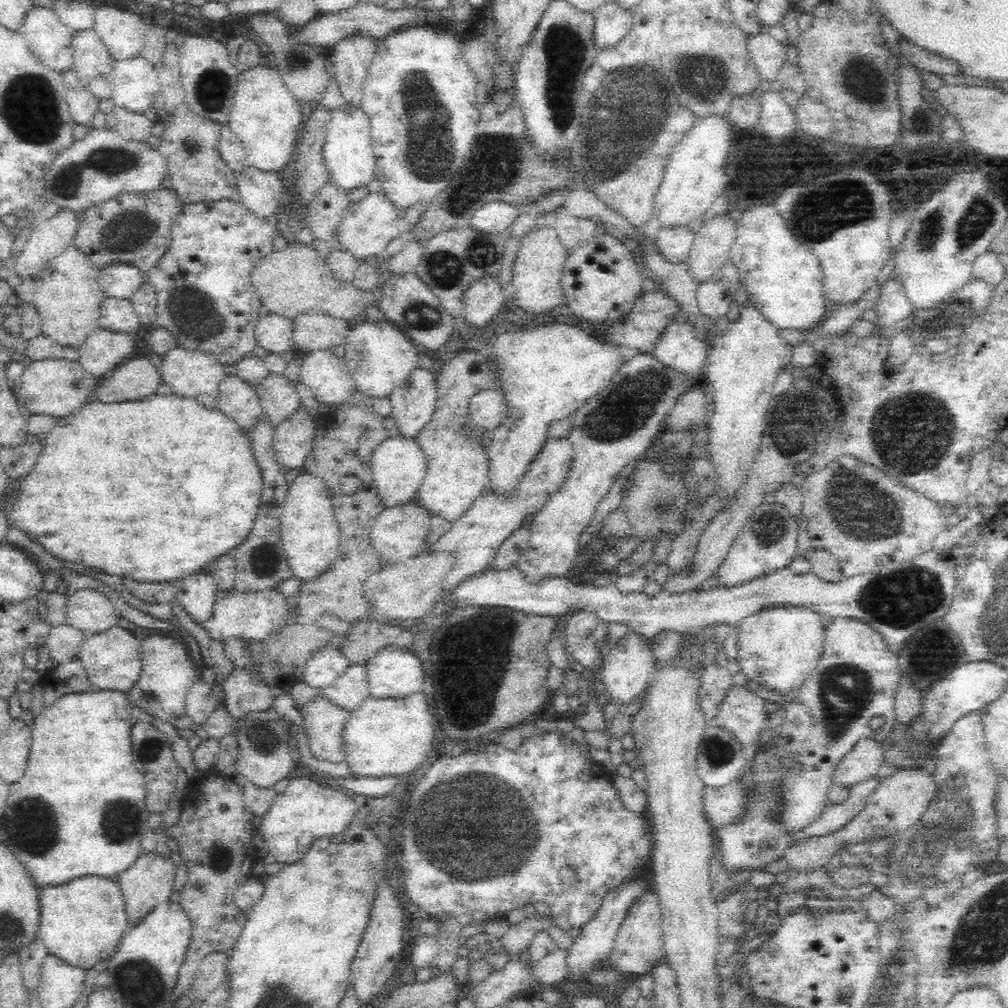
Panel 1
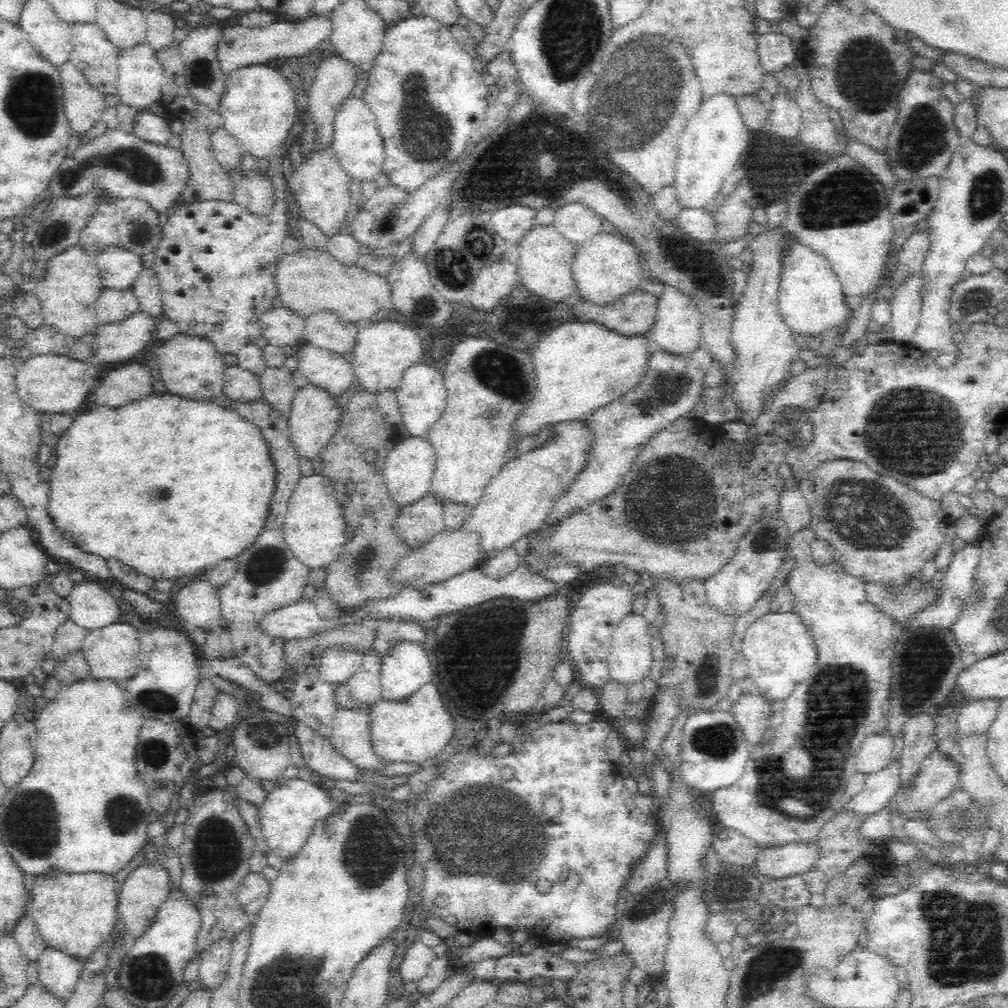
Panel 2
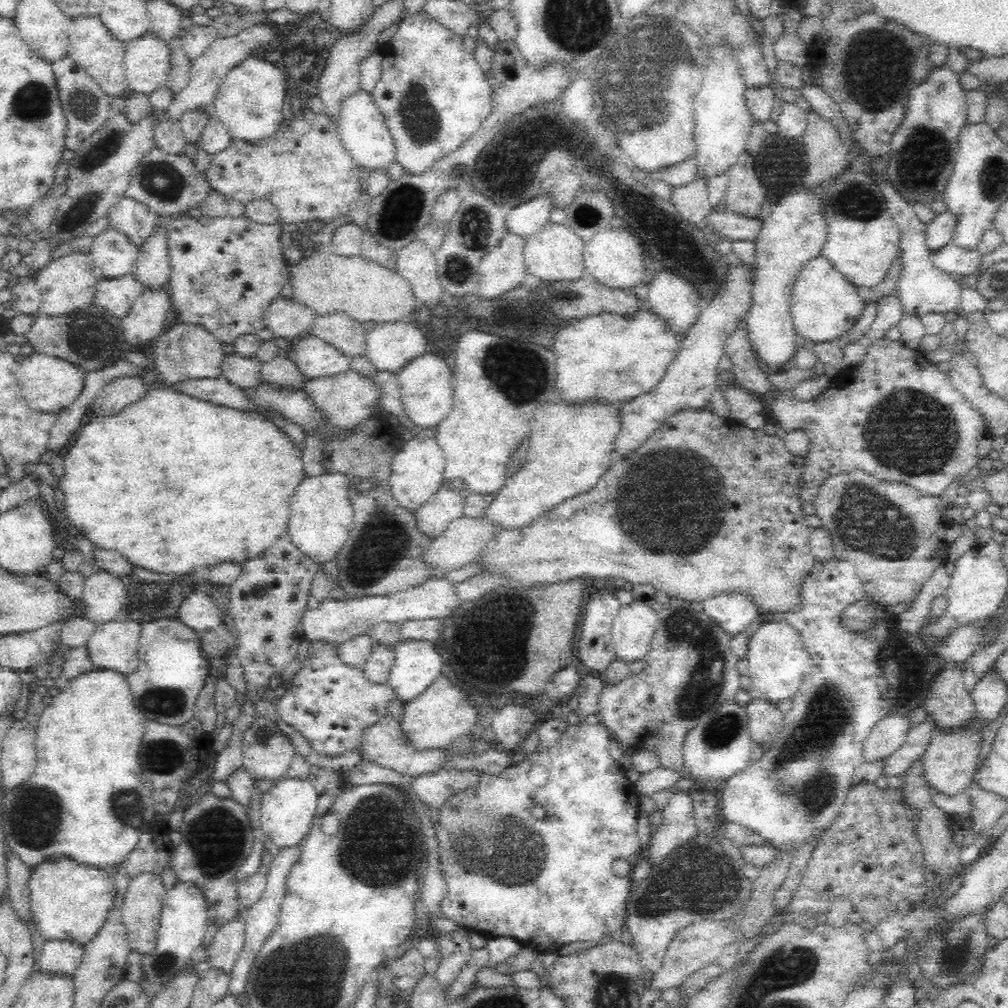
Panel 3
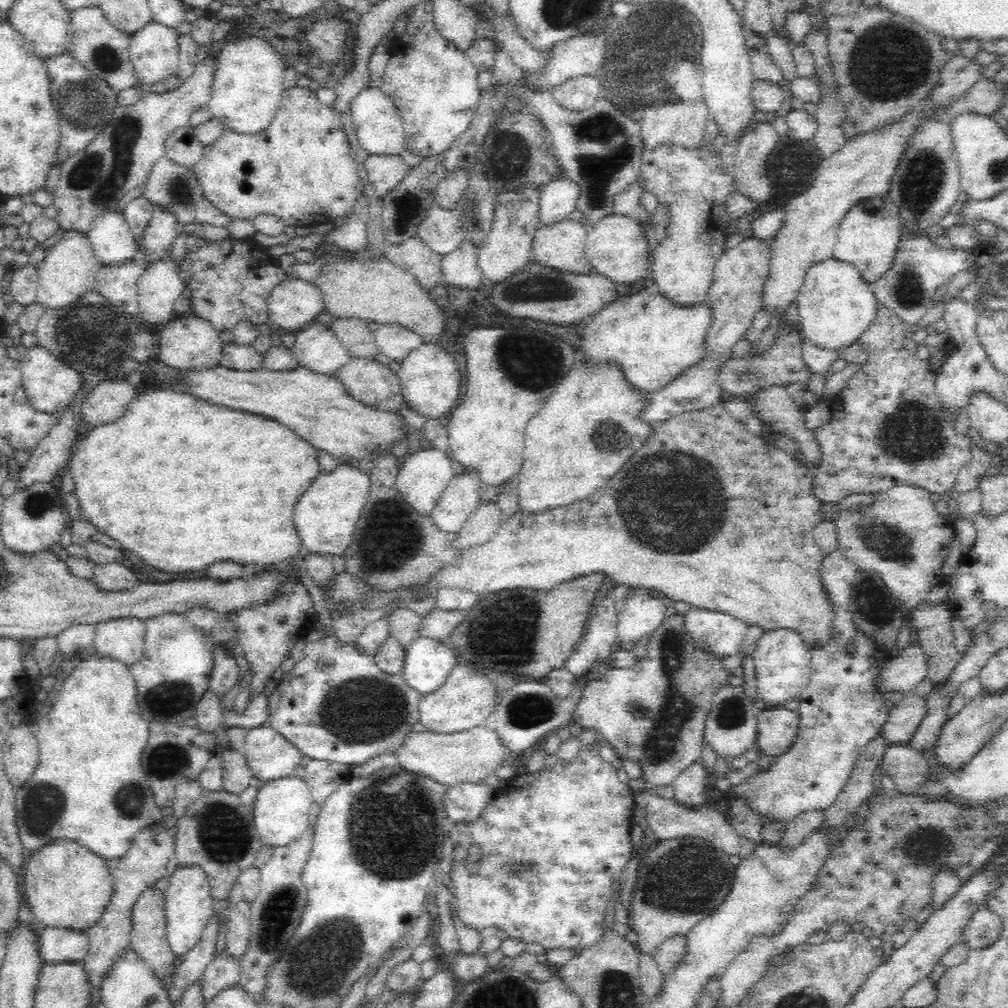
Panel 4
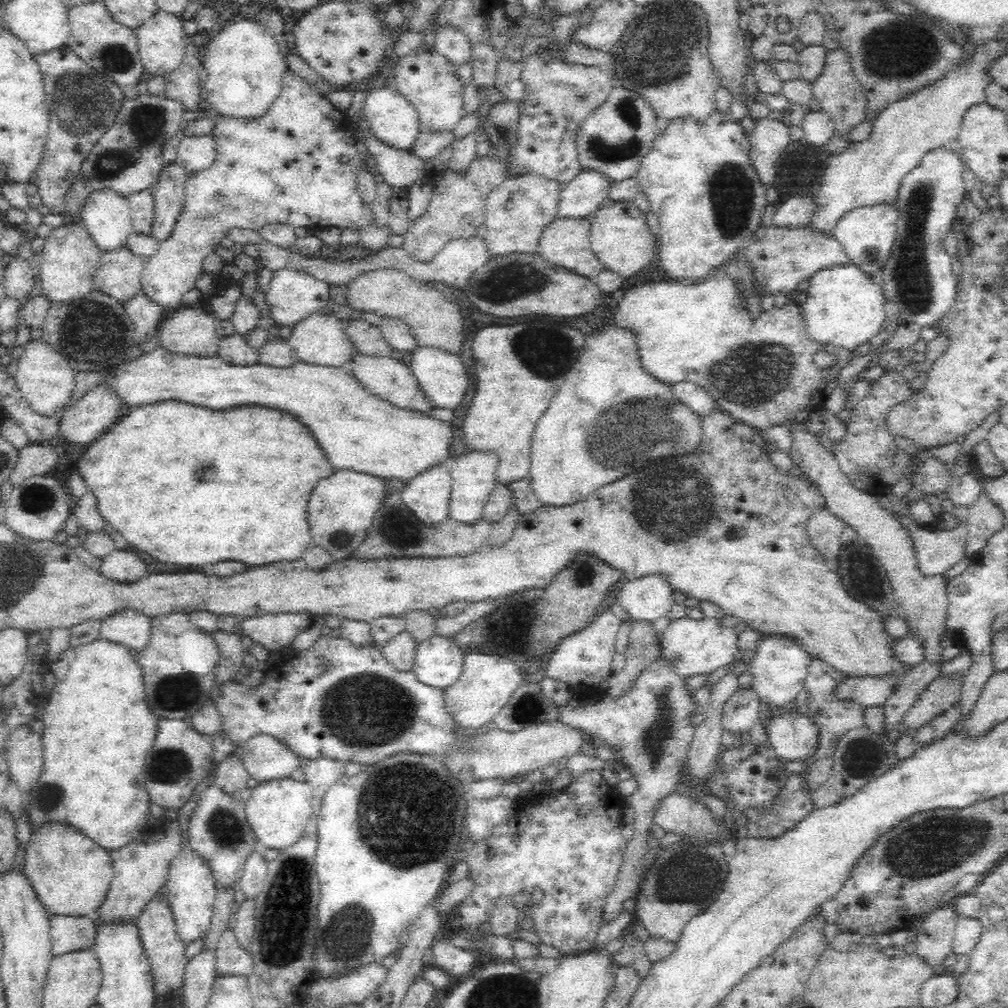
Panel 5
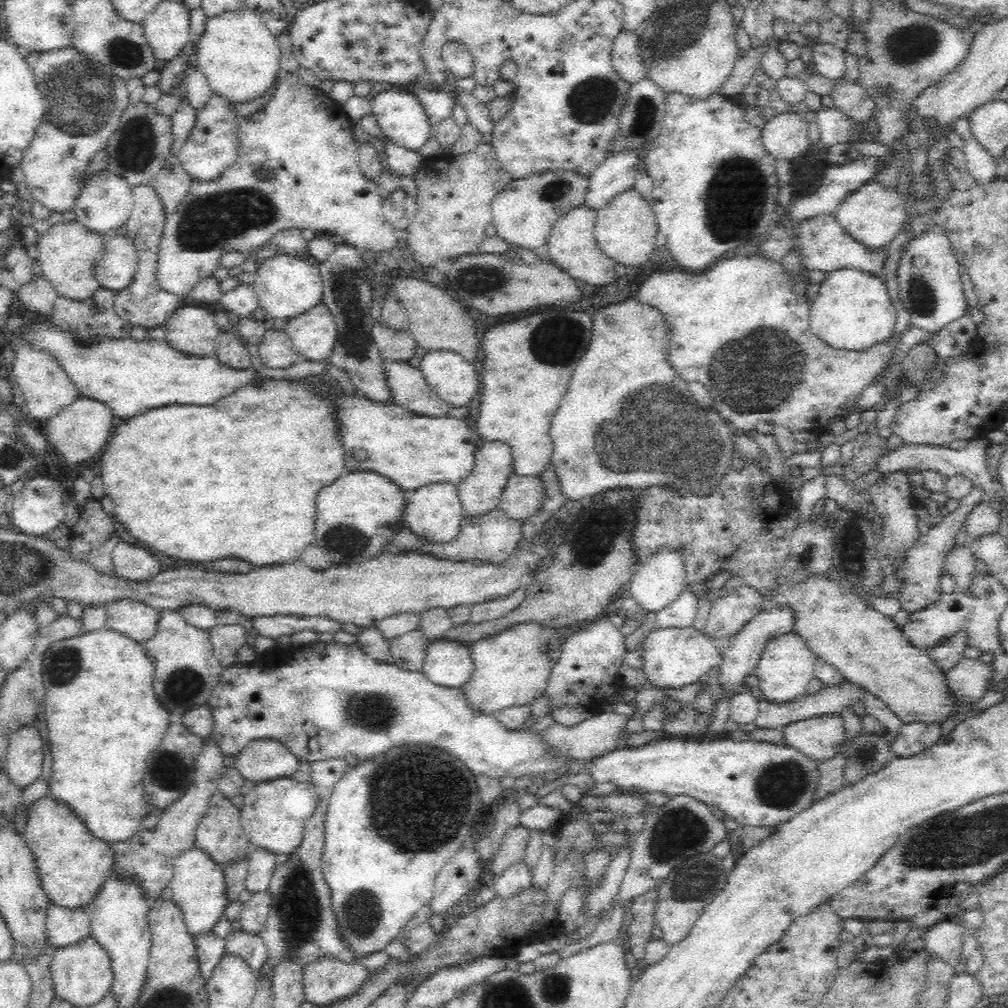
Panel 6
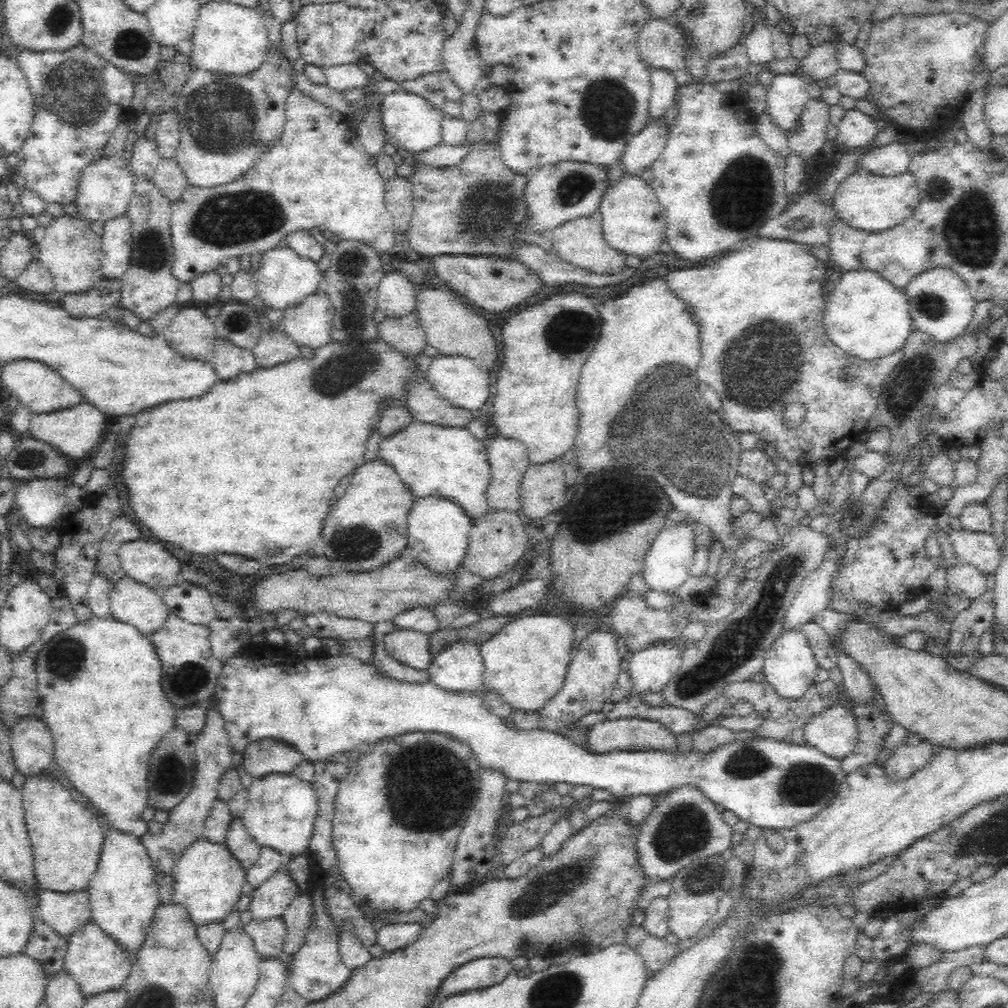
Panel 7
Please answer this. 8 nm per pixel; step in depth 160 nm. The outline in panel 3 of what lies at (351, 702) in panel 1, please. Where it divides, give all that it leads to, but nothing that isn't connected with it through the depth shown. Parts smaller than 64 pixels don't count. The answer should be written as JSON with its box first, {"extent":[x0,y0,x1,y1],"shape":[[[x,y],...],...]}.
{"extent":[360,643,394,686],"shape":[[[374,643],[370,648],[370,654],[365,665],[360,669],[362,677],[369,684],[382,686],[388,676],[388,670],[394,662],[394,649],[392,644]]]}

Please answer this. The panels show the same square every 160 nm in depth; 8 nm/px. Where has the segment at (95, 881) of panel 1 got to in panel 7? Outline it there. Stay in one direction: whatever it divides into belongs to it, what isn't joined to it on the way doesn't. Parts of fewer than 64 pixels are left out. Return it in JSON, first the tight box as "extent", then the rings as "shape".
{"extent":[21,773,106,894],"shape":[[[45,773],[41,777],[27,780],[21,791],[24,822],[35,855],[35,873],[39,886],[47,891],[62,894],[87,891],[92,877],[98,870],[106,833],[99,822],[92,817],[92,811],[72,800],[70,792],[52,776]]]}

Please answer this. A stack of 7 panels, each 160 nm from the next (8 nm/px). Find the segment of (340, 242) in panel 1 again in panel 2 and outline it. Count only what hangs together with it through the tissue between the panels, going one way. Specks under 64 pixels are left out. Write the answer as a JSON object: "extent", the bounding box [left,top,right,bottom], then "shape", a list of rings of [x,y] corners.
{"extent":[346,164,457,249],"shape":[[[457,164],[450,168],[442,178],[430,179],[424,183],[413,195],[398,190],[398,188],[388,184],[376,189],[372,196],[363,200],[360,210],[352,211],[346,232],[358,243],[358,246],[369,246],[372,249],[392,249],[403,239],[414,234],[416,228],[422,224],[426,218],[430,217],[442,205],[446,198],[446,192],[452,178],[456,176]]]}

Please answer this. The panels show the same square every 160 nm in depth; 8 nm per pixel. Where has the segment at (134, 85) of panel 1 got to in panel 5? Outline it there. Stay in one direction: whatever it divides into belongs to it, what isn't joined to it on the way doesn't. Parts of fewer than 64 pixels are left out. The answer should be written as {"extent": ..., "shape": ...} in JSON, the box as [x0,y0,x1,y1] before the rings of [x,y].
{"extent":[135,11,187,78],"shape":[[[157,11],[150,19],[146,19],[139,27],[135,28],[136,49],[138,59],[142,64],[144,78],[164,77],[170,72],[176,71],[186,55],[185,45],[187,41],[182,26],[183,19]]]}

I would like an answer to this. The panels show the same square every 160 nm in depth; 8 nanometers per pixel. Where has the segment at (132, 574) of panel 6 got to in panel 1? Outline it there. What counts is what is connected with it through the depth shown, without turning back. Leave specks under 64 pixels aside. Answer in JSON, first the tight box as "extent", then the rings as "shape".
{"extent":[65,589,119,636],"shape":[[[80,589],[66,595],[65,624],[84,631],[86,636],[99,635],[116,625],[119,613],[109,600],[94,591]]]}

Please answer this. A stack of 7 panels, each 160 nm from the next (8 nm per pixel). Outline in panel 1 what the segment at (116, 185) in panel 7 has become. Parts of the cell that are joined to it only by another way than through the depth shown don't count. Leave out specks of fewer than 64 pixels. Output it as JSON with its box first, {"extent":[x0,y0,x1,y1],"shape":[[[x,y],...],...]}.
{"extent":[98,263,145,302],"shape":[[[122,263],[104,268],[104,272],[100,272],[98,284],[108,299],[129,302],[145,279],[136,267]]]}

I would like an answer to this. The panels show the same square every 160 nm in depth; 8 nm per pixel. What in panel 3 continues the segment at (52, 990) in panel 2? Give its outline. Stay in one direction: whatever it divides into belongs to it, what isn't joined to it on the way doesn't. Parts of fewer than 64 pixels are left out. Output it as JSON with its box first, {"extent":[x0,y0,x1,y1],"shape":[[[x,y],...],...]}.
{"extent":[35,939,83,980],"shape":[[[45,939],[35,970],[72,980],[82,962],[82,956],[83,947],[76,942]]]}

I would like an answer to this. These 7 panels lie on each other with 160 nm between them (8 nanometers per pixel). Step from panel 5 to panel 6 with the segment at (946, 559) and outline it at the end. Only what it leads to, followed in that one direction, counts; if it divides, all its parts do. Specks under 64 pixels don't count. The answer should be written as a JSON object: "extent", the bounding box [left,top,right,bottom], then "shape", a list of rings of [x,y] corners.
{"extent":[941,538,975,583],"shape":[[[967,538],[965,544],[954,544],[945,554],[941,561],[941,568],[944,574],[950,575],[958,583],[966,583],[975,568],[973,561],[974,554],[970,549],[971,541]]]}

